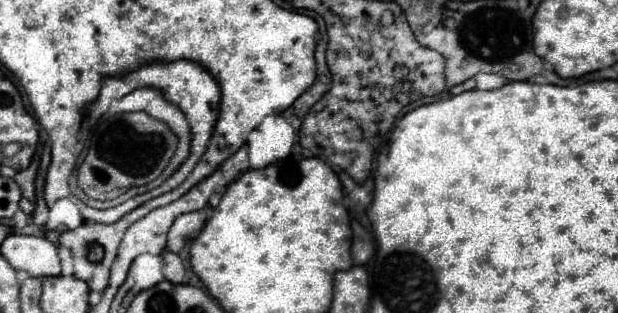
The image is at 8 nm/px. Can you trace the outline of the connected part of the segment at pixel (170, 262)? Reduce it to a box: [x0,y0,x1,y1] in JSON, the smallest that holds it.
[161,251,185,283]

